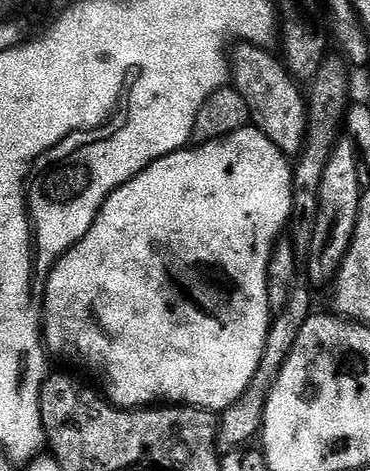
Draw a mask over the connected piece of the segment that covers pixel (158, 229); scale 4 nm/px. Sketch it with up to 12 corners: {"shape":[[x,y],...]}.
{"shape":[[290,158],[151,163],[45,284],[110,405],[223,411],[259,368]]}

